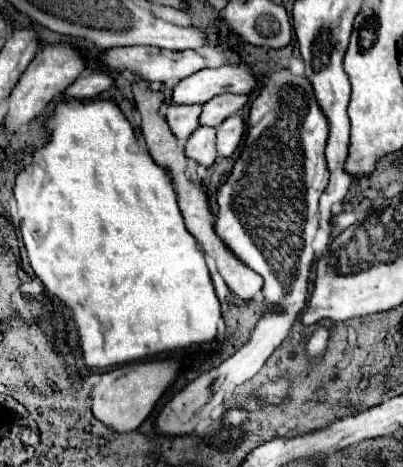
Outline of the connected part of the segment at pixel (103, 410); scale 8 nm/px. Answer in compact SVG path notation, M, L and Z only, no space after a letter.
M175 358L139 362L139 364L115 368L111 372L103 372L101 380L91 390L93 416L113 432L131 432L139 428L139 424L151 414L161 394L173 384L177 372L179 372L179 360Z

